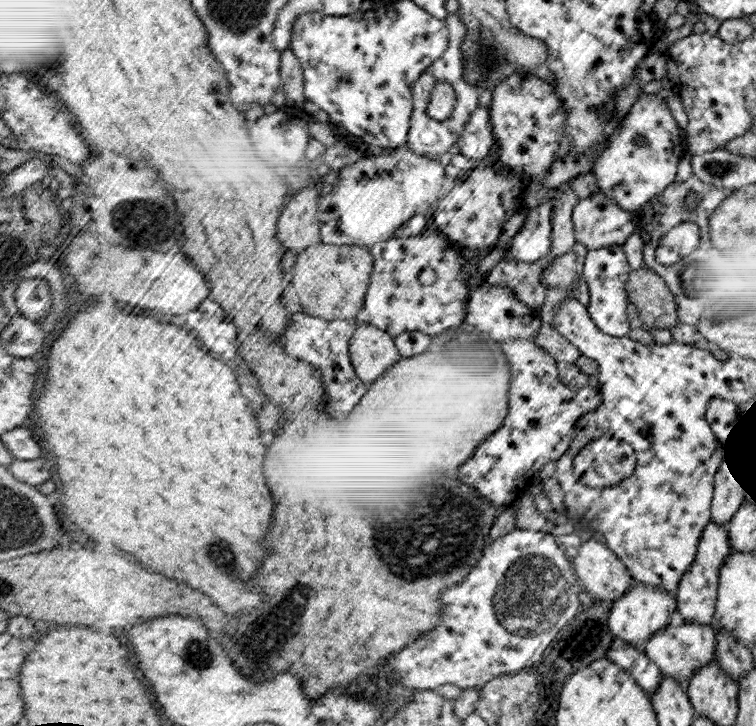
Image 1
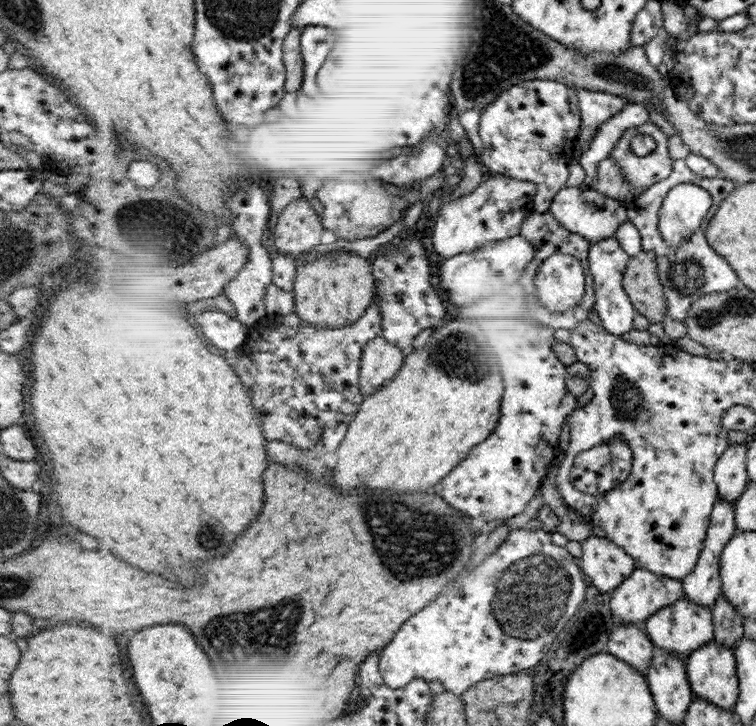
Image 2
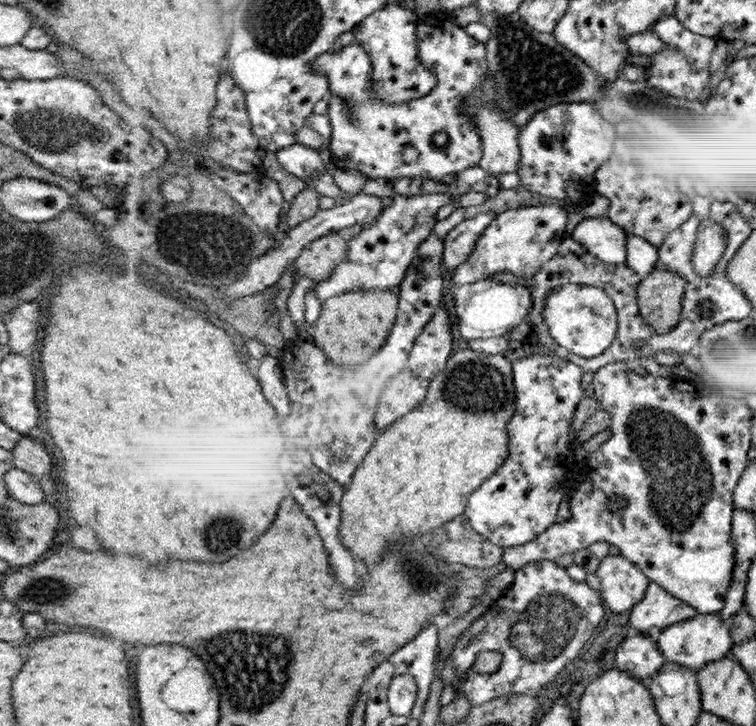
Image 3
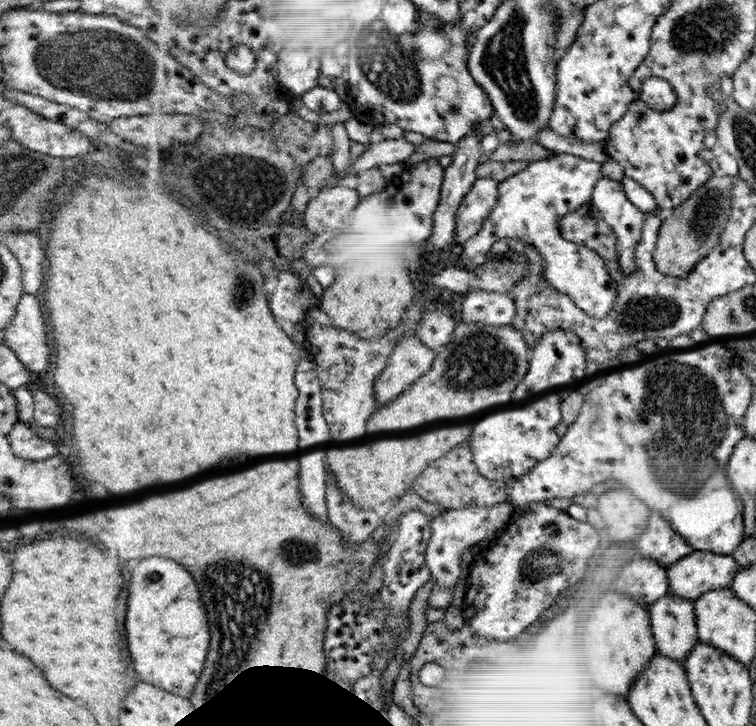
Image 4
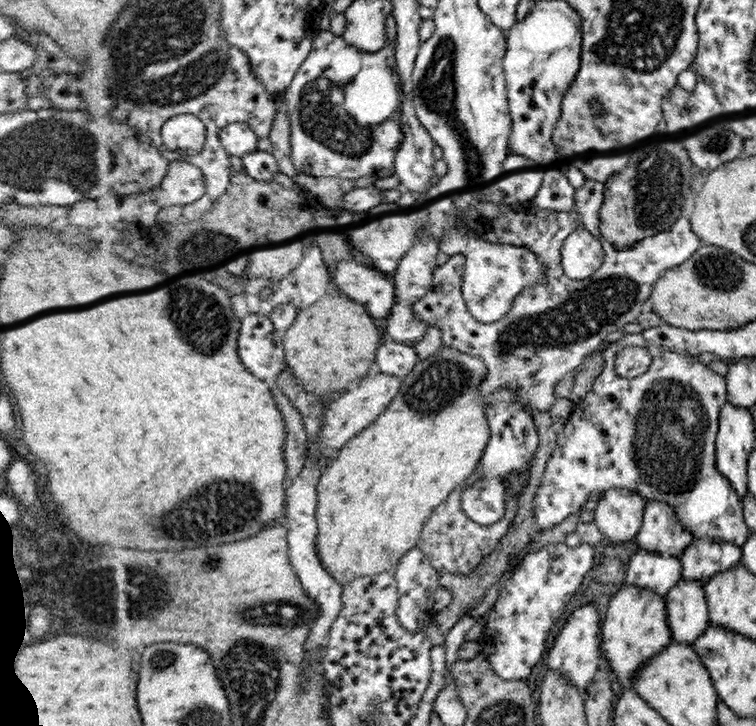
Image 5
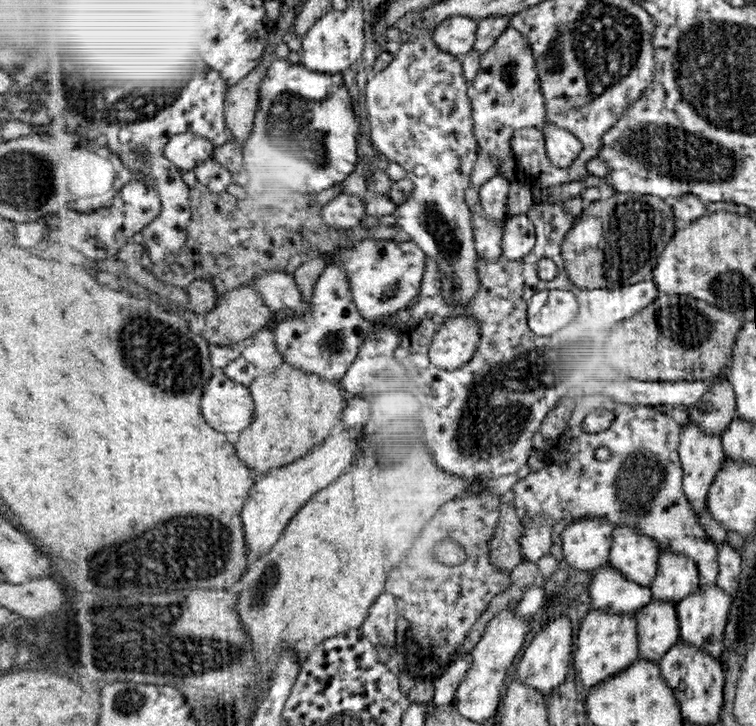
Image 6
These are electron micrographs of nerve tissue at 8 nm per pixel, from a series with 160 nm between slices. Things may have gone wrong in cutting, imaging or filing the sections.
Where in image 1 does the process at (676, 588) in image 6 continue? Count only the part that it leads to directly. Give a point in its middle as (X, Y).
(683, 648)

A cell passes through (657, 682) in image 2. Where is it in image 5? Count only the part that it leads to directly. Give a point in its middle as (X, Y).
(687, 605)

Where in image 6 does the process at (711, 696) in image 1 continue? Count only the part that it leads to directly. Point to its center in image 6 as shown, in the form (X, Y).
(704, 617)

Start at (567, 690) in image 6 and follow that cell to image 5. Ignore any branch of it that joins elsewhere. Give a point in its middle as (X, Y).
(599, 698)

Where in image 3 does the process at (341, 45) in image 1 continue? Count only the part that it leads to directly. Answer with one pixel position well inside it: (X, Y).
(368, 136)

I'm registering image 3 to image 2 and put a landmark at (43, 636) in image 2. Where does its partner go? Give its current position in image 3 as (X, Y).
(55, 644)

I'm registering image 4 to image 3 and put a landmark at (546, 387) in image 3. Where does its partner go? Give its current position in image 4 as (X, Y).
(560, 349)

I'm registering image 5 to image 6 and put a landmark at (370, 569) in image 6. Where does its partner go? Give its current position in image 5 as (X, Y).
(404, 525)

